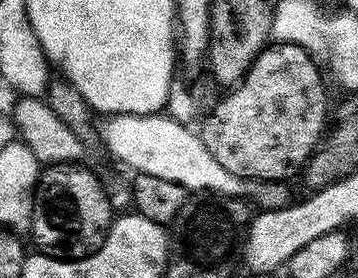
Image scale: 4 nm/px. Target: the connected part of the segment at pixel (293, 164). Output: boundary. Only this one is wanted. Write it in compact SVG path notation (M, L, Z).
M271 43L263 49L255 61L249 66L243 80L230 90L228 97L223 97L215 105L215 110L207 117L201 128L201 136L205 147L209 147L209 155L238 177L246 177L248 181L286 182L306 166L307 160L319 147L329 125L329 109L327 113L327 89L323 86L320 66L311 54L300 45L284 45Z

